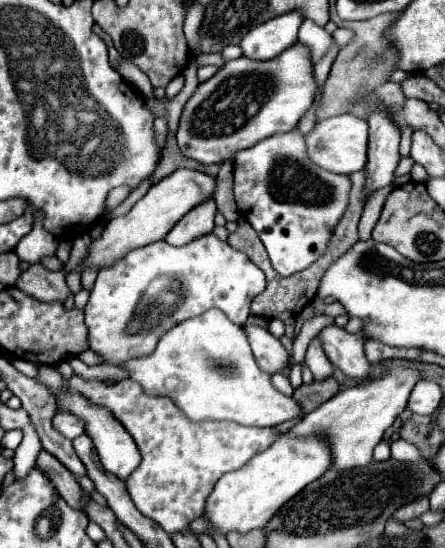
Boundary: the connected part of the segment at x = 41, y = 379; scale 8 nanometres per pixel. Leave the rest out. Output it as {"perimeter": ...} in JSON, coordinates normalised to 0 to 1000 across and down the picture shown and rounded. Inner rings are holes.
{"perimeter":[[[92,666],[79,692],[83,692],[83,699],[101,703],[115,714],[115,721],[124,724],[124,732],[128,732],[133,743],[142,743],[146,750],[155,750],[160,757],[169,757],[173,765],[182,765],[191,772],[191,790],[204,797],[204,805],[209,805],[209,812],[213,812],[213,819],[222,827],[222,838],[227,838],[231,852],[245,863],[254,863],[254,867],[263,867],[267,874],[281,878],[303,859],[303,852],[312,849],[312,838],[317,838],[312,819],[308,819],[299,797],[285,790],[285,783],[249,757],[249,750],[240,743],[222,743],[222,739],[196,732],[182,717],[151,714],[151,695],[142,692],[142,684],[124,670]]]}

